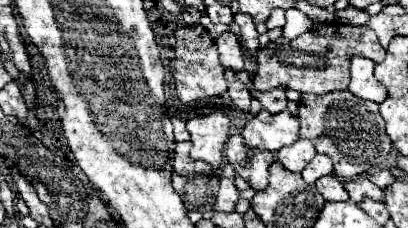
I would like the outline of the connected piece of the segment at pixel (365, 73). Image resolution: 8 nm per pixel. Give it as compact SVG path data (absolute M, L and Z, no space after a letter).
M352 57L350 61L350 85L348 91L360 99L370 99L382 103L386 97L386 87L374 77L374 61L368 57Z

